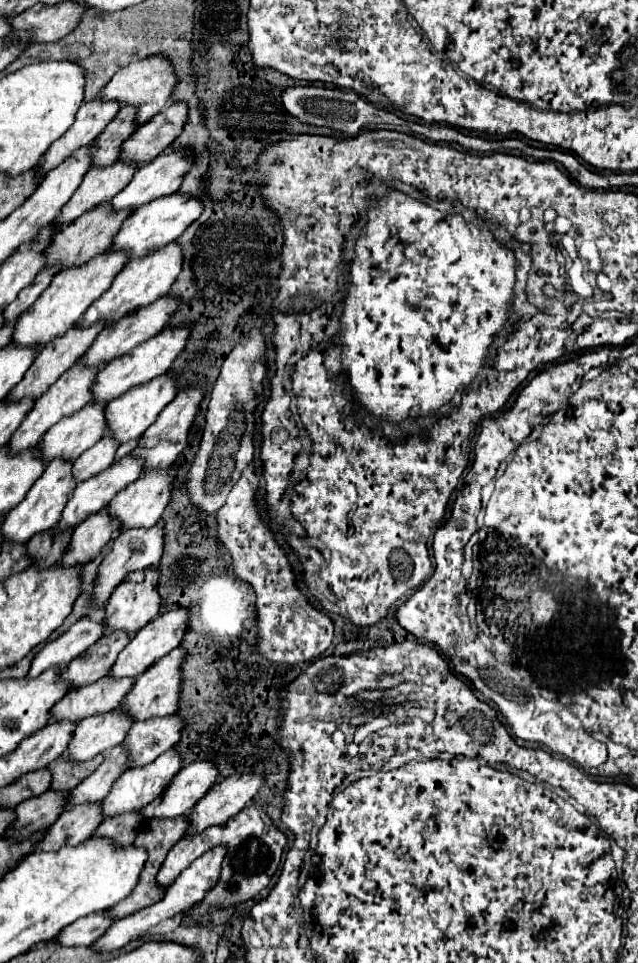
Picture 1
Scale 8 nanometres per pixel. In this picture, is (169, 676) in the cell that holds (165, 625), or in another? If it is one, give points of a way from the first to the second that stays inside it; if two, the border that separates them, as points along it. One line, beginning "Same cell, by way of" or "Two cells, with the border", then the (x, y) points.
Two cells, with the border (133, 679), (147, 672), (147, 669), (150, 669), (157, 661), (166, 657), (175, 647), (180, 646)

